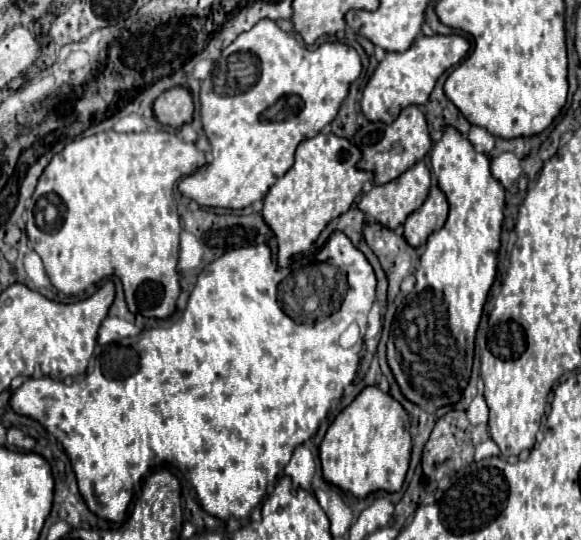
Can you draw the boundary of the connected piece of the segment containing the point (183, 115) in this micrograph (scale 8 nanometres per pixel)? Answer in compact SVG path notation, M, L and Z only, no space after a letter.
M169 88L153 102L155 118L171 128L181 128L191 122L193 116L193 98L187 88Z

